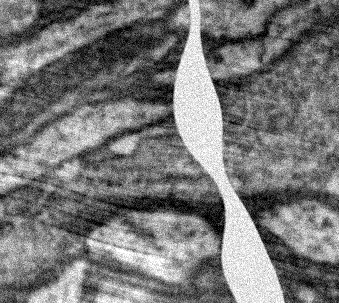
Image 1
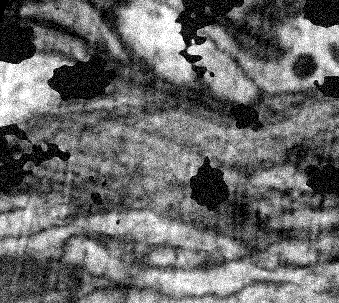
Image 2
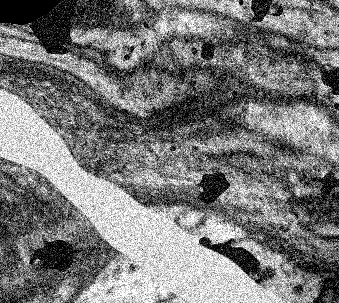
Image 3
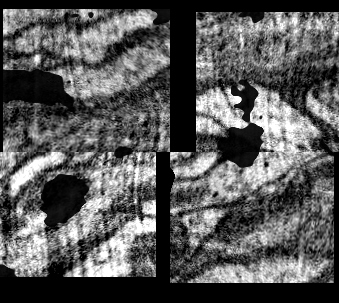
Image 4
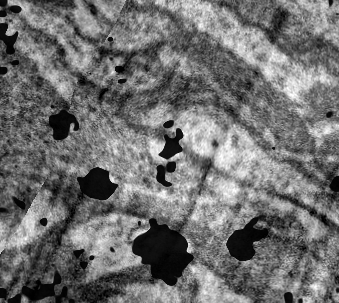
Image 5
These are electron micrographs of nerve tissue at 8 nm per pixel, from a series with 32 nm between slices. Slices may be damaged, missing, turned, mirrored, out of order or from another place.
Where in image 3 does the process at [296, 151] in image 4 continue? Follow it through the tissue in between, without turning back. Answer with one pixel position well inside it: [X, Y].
[128, 289]

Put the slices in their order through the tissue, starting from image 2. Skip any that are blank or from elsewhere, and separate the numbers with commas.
2, 3, 4, 5, 1

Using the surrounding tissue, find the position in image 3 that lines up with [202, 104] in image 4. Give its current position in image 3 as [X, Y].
[235, 230]

